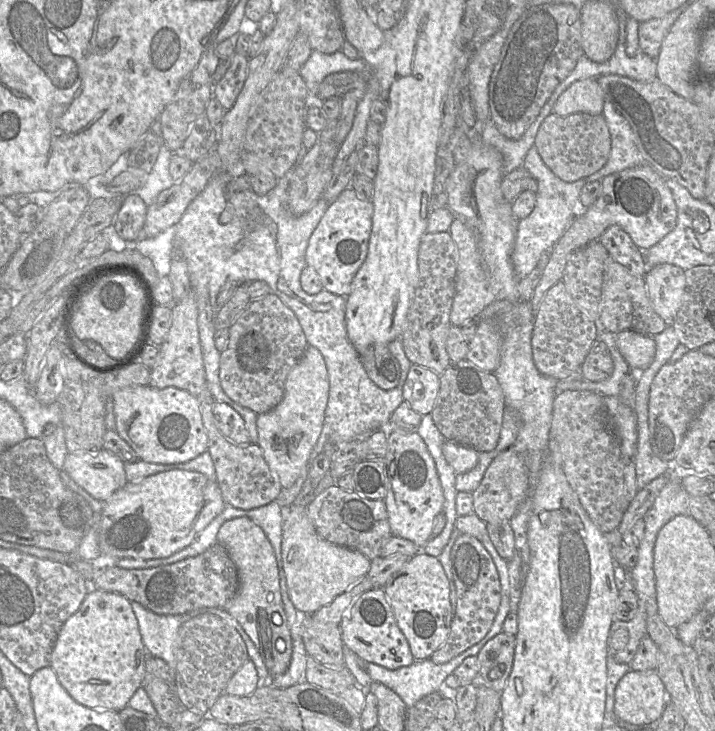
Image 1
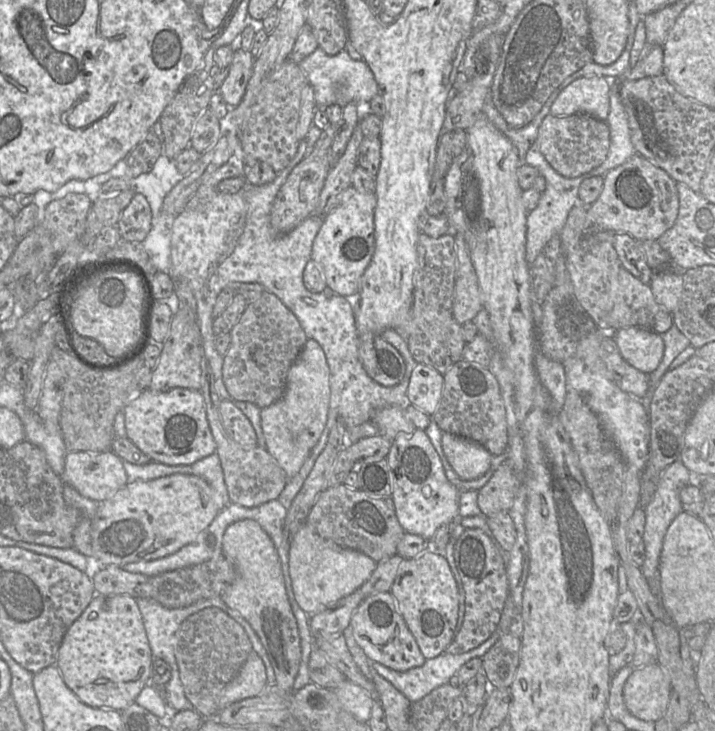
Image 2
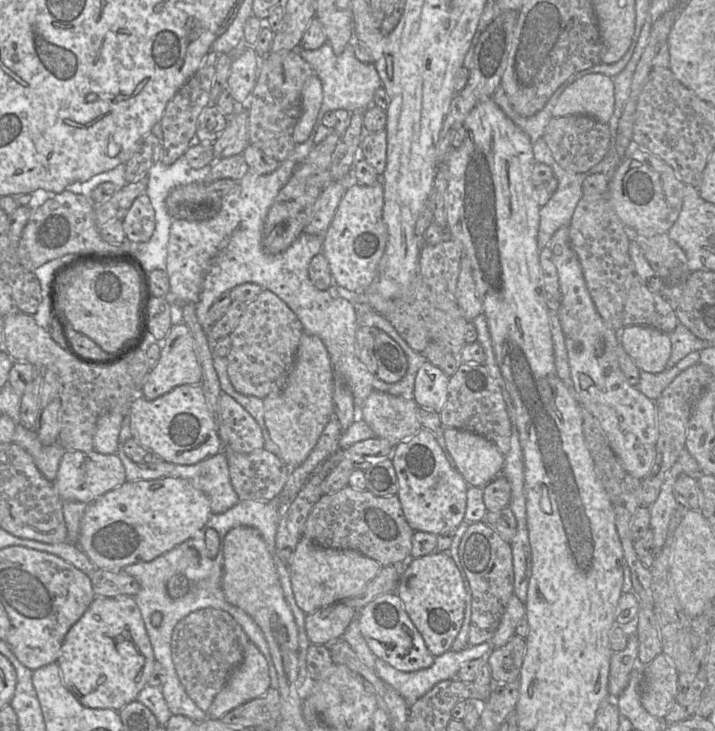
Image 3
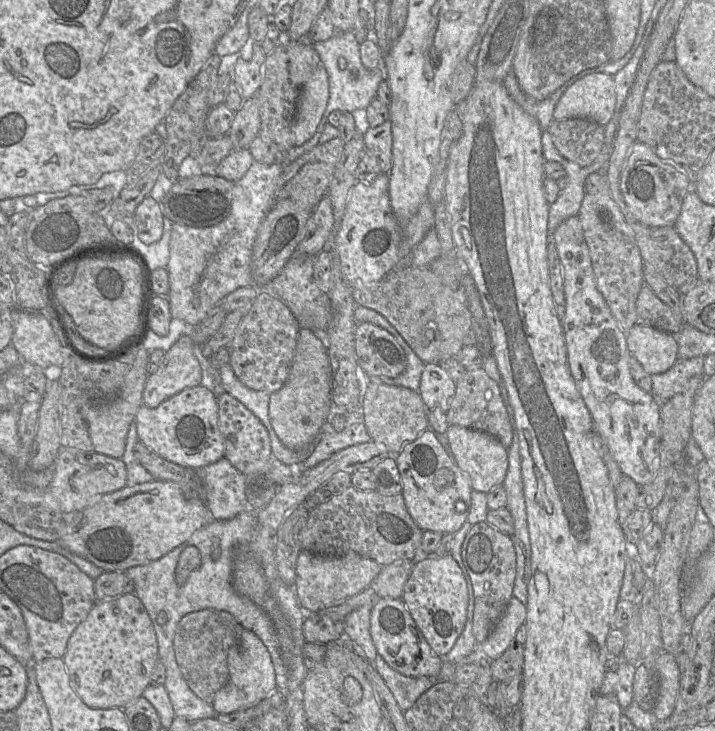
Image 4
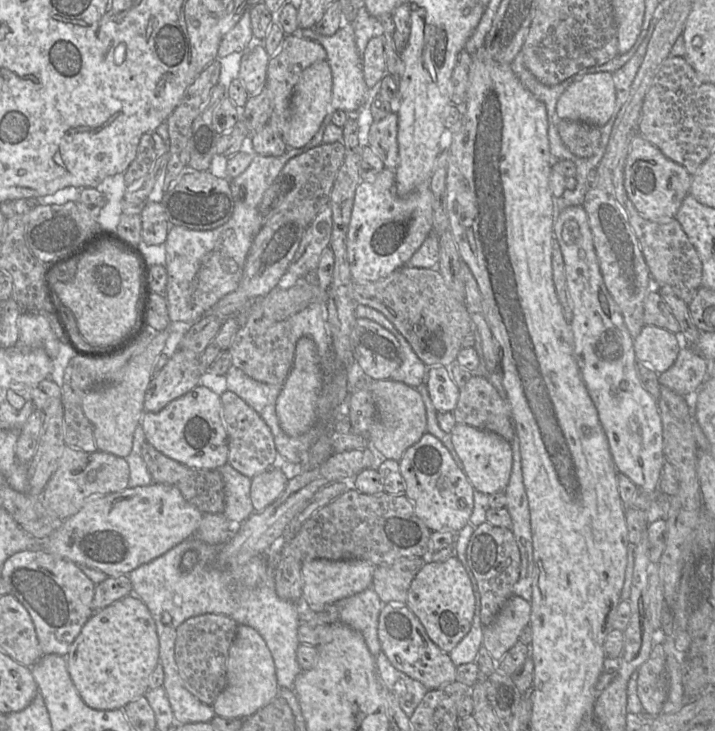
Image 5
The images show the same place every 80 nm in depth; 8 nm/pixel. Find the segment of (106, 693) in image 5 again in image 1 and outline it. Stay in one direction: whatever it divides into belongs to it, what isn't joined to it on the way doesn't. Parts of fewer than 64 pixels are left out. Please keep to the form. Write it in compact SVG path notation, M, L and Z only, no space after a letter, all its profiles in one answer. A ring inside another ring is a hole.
M91 586L78 611L62 626L50 667L79 704L97 711L121 711L142 685L148 656L131 601Z

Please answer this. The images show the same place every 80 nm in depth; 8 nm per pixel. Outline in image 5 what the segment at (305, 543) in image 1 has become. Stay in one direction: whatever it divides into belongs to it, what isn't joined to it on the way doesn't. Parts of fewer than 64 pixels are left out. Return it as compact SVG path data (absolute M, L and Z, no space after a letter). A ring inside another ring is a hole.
M360 559L305 561L301 565L303 579L302 597L308 606L328 605L336 601L358 594L372 586L375 566Z

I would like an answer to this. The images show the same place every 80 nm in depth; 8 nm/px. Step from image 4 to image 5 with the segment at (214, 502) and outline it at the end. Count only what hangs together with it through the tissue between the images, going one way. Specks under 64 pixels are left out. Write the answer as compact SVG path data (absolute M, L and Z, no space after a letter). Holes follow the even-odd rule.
M229 463L216 469L224 482L223 515L235 525L241 525L254 508L250 498L251 479L236 471Z

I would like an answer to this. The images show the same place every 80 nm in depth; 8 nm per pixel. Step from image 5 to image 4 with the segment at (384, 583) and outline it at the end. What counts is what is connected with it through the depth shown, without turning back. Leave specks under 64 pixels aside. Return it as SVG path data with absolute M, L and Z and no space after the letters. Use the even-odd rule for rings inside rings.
M398 560L383 566L371 583L378 598L402 599L407 582L416 560Z

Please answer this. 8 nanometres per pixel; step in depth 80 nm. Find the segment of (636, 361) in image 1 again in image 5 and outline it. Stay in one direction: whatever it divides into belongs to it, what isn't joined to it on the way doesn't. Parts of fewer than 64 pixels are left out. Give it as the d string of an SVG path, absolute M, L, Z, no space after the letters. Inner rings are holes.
M644 326L639 335L633 339L637 362L644 363L661 374L676 361L681 340L679 334L656 326Z

